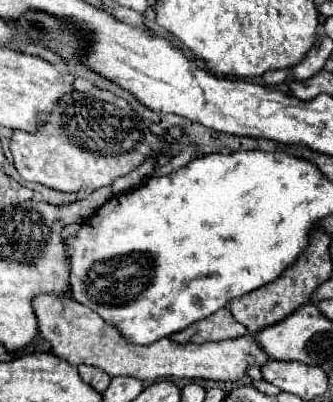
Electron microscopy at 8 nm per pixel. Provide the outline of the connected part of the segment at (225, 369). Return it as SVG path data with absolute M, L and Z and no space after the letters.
M42 295L34 299L34 311L38 317L40 333L50 341L52 351L68 361L70 365L94 365L106 371L110 377L126 375L136 379L156 381L160 377L188 377L188 379L212 379L212 381L230 381L240 383L248 377L248 367L266 365L270 357L264 353L254 335L246 333L238 339L216 341L216 343L176 343L170 339L158 339L154 345L132 345L122 333L106 323L98 313L86 309L82 303L70 299L70 295Z

